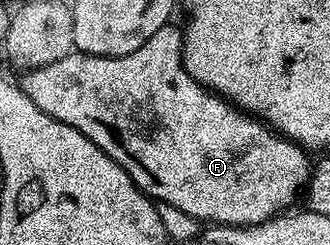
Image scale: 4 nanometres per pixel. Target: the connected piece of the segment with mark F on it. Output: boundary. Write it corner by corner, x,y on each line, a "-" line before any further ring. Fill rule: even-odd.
168,22
164,28
157,30
157,34
153,34
153,38
149,38
149,42
145,42
133,54
94,56
72,50
65,58
57,58
57,62
49,62
49,66
26,69
20,76
23,77
18,77
18,86
27,95
29,102
33,102
33,106
37,106
45,114
57,118
57,122
65,122
69,126
73,126
73,130
85,134
85,138
89,138
89,142
93,142
98,148
105,150
105,154
109,154
109,158
113,158
113,162
117,162
127,171
129,178
133,178
133,182
146,196
150,196
159,204
177,206
177,210
181,210
181,214
189,214
194,220
206,222
208,225
234,224
237,228
248,228
286,213
294,205
291,203
298,196
300,199
301,193
307,187
307,180
311,176
313,167
313,160
308,149
302,148
300,144
285,136
280,136
270,124
264,124
251,113
236,108
230,100
218,96
216,92
211,92
202,84
197,83
183,65
183,33
178,27
174,28
174,23

